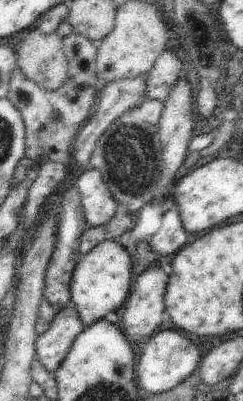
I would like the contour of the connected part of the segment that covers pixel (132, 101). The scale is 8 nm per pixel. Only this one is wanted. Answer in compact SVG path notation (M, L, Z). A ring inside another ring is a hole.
M144 73L133 79L122 79L111 83L100 82L98 99L96 100L94 111L85 122L85 125L80 129L72 146L69 148L73 154L73 160L86 169L87 162L92 156L97 140L108 130L110 124L119 116L138 108L146 100L147 96L145 94L147 91L148 77L149 74Z

